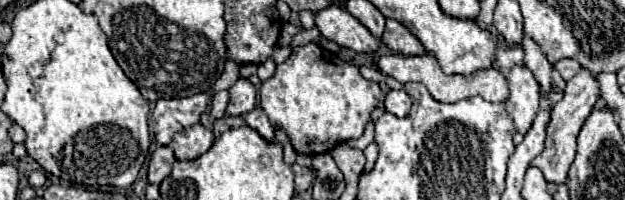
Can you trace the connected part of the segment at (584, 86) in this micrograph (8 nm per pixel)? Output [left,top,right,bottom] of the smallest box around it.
[532,69,598,183]

